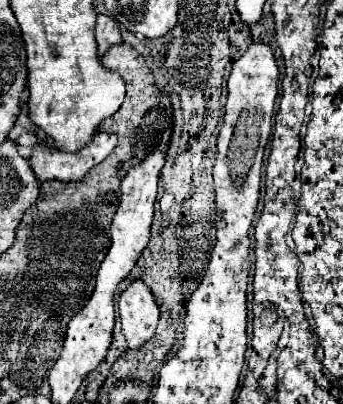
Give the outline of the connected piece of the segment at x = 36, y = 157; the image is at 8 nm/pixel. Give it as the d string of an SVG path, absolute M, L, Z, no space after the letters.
M98 133L92 145L80 153L60 153L52 147L34 147L30 167L38 181L80 181L82 173L88 173L94 165L102 163L118 143L114 133Z

